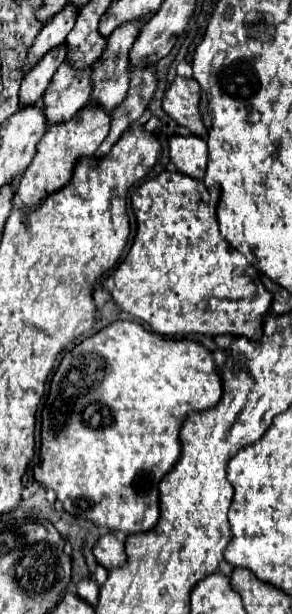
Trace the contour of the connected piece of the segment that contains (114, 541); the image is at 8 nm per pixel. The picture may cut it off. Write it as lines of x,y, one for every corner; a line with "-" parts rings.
102,534
98,542
92,548
92,554
98,564
102,564
106,570
122,566
124,564
124,544
114,534

